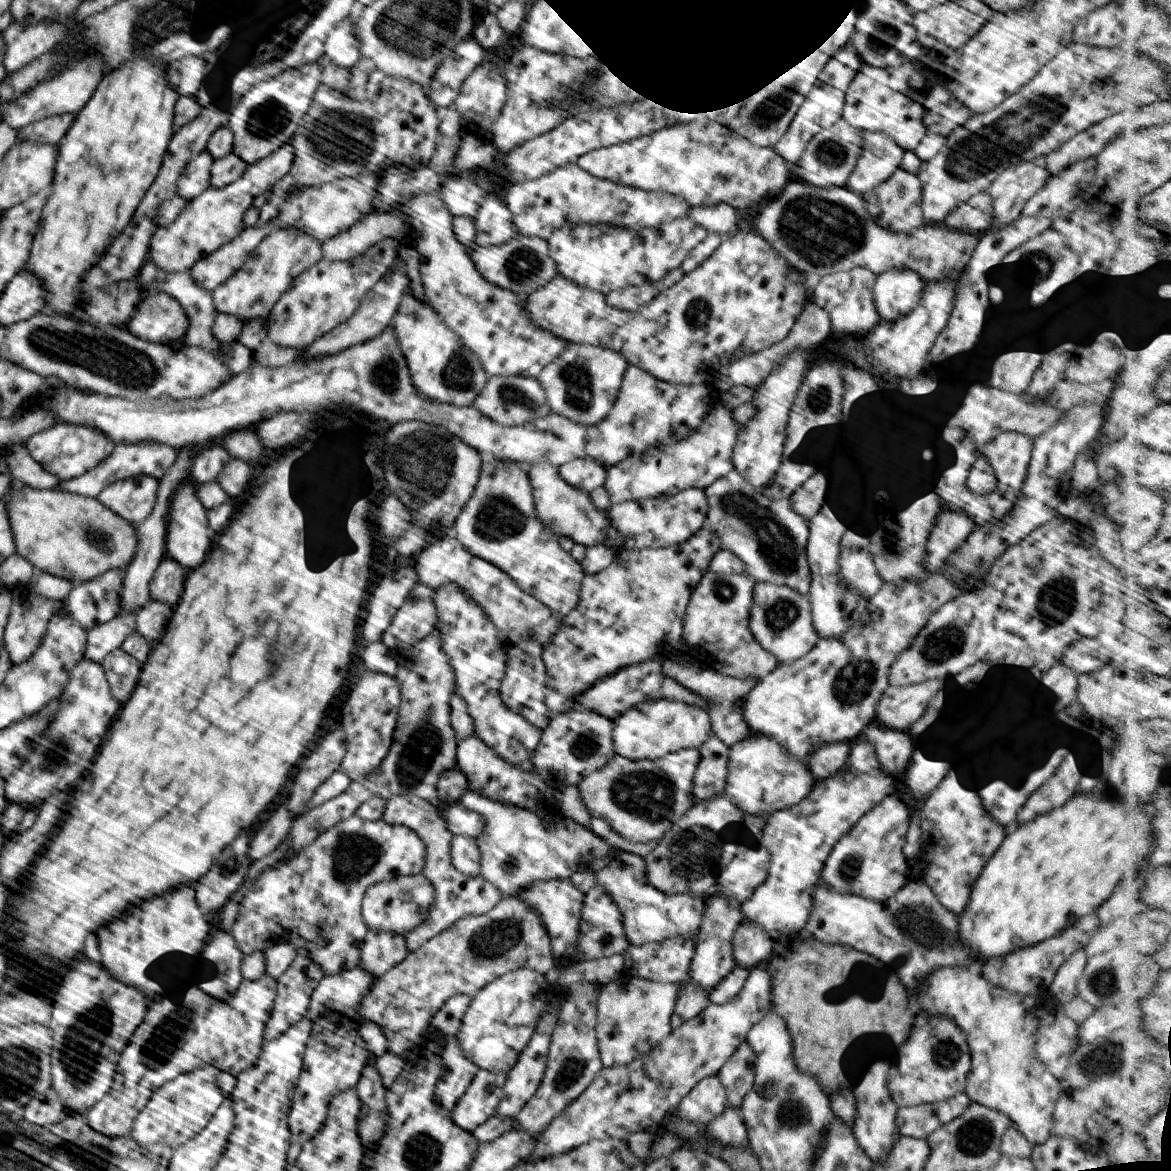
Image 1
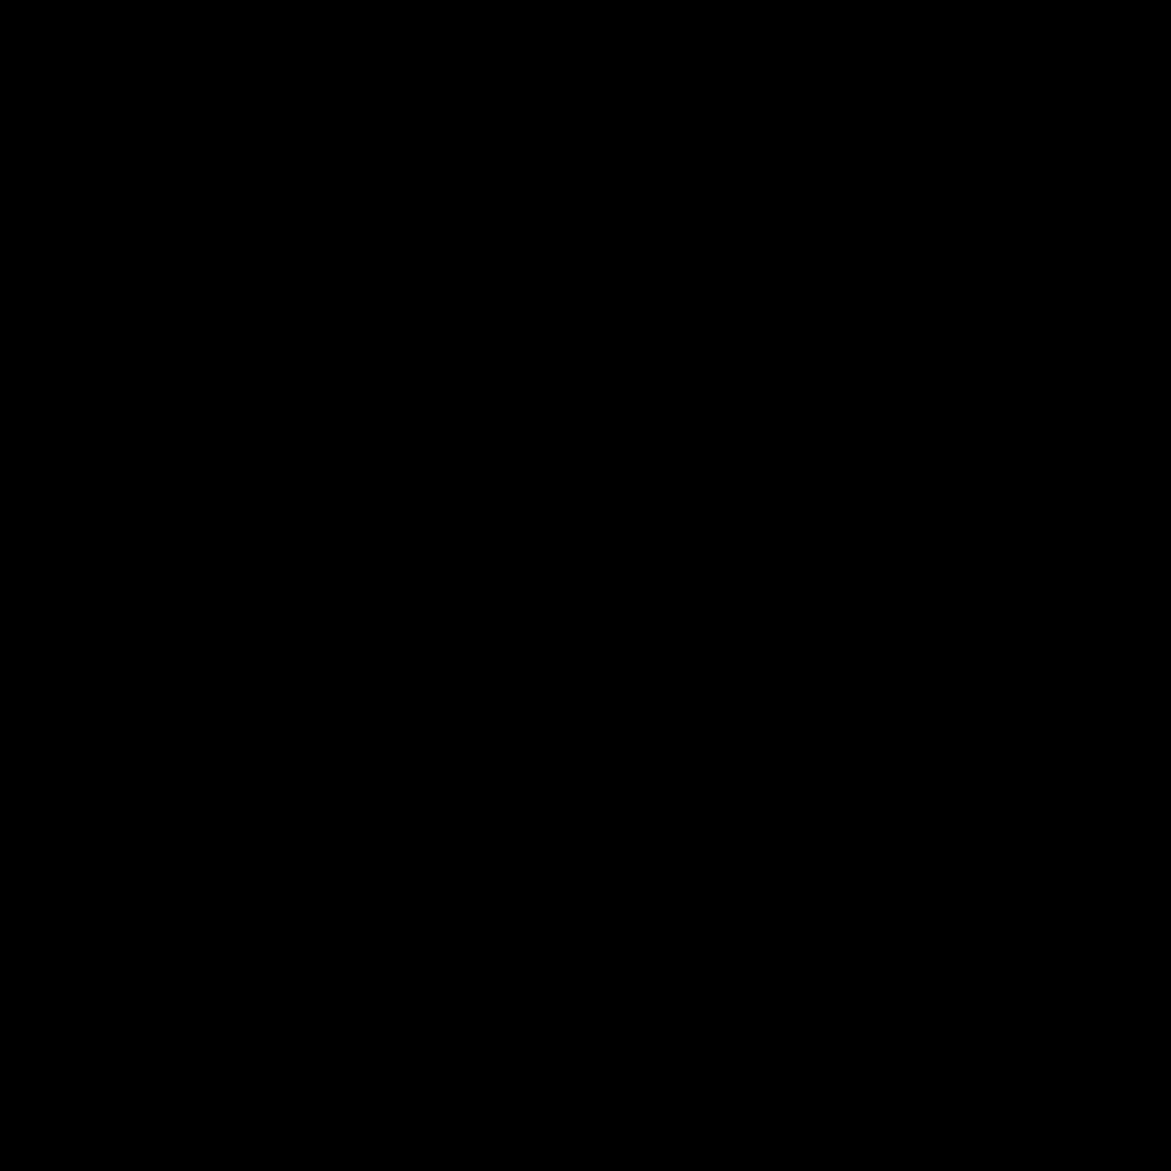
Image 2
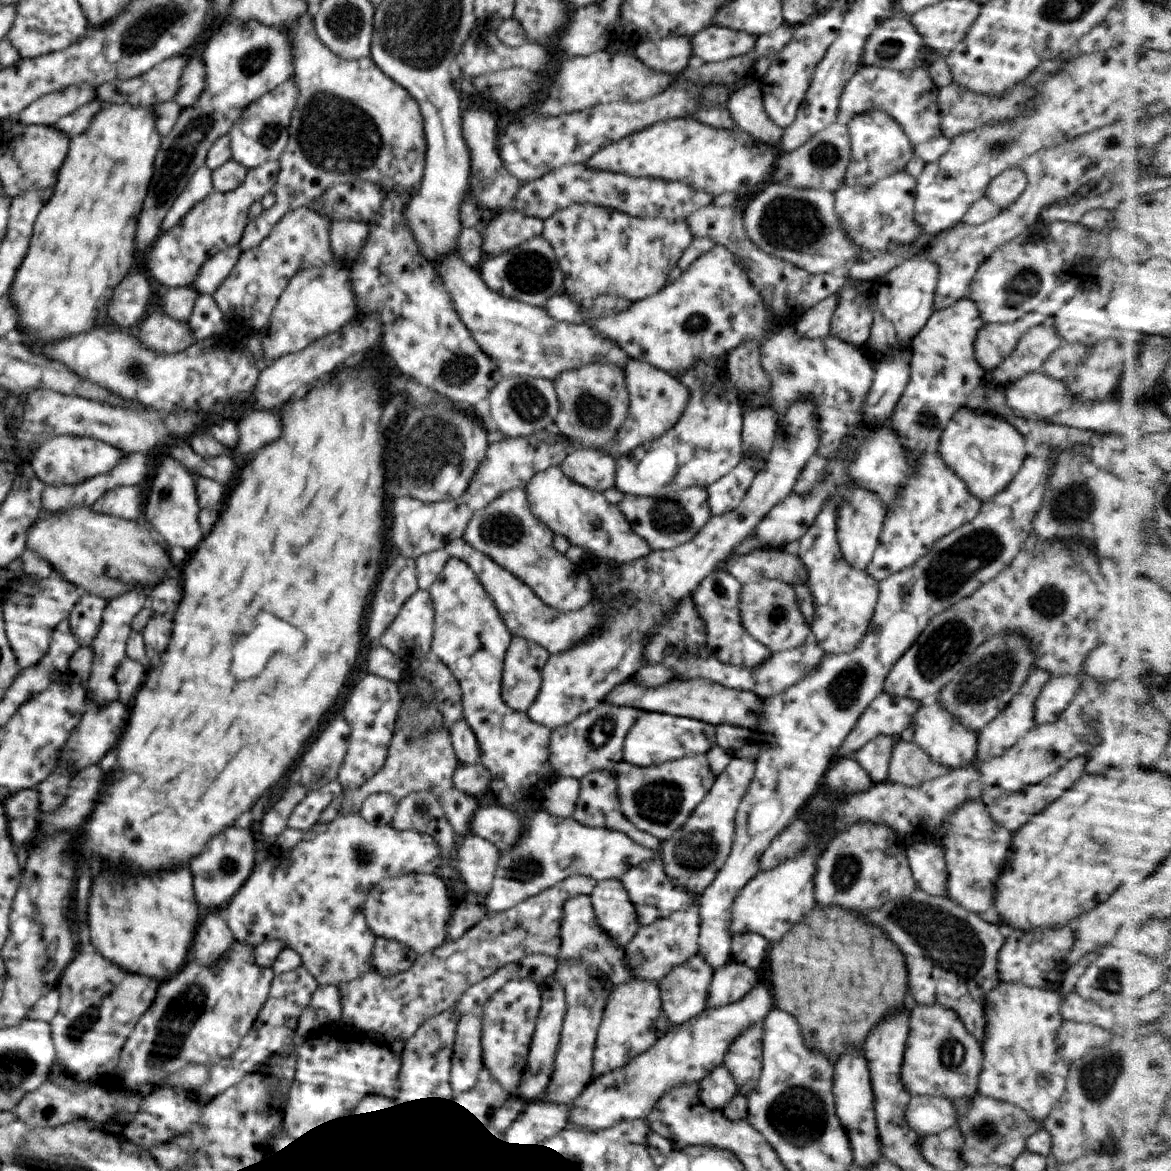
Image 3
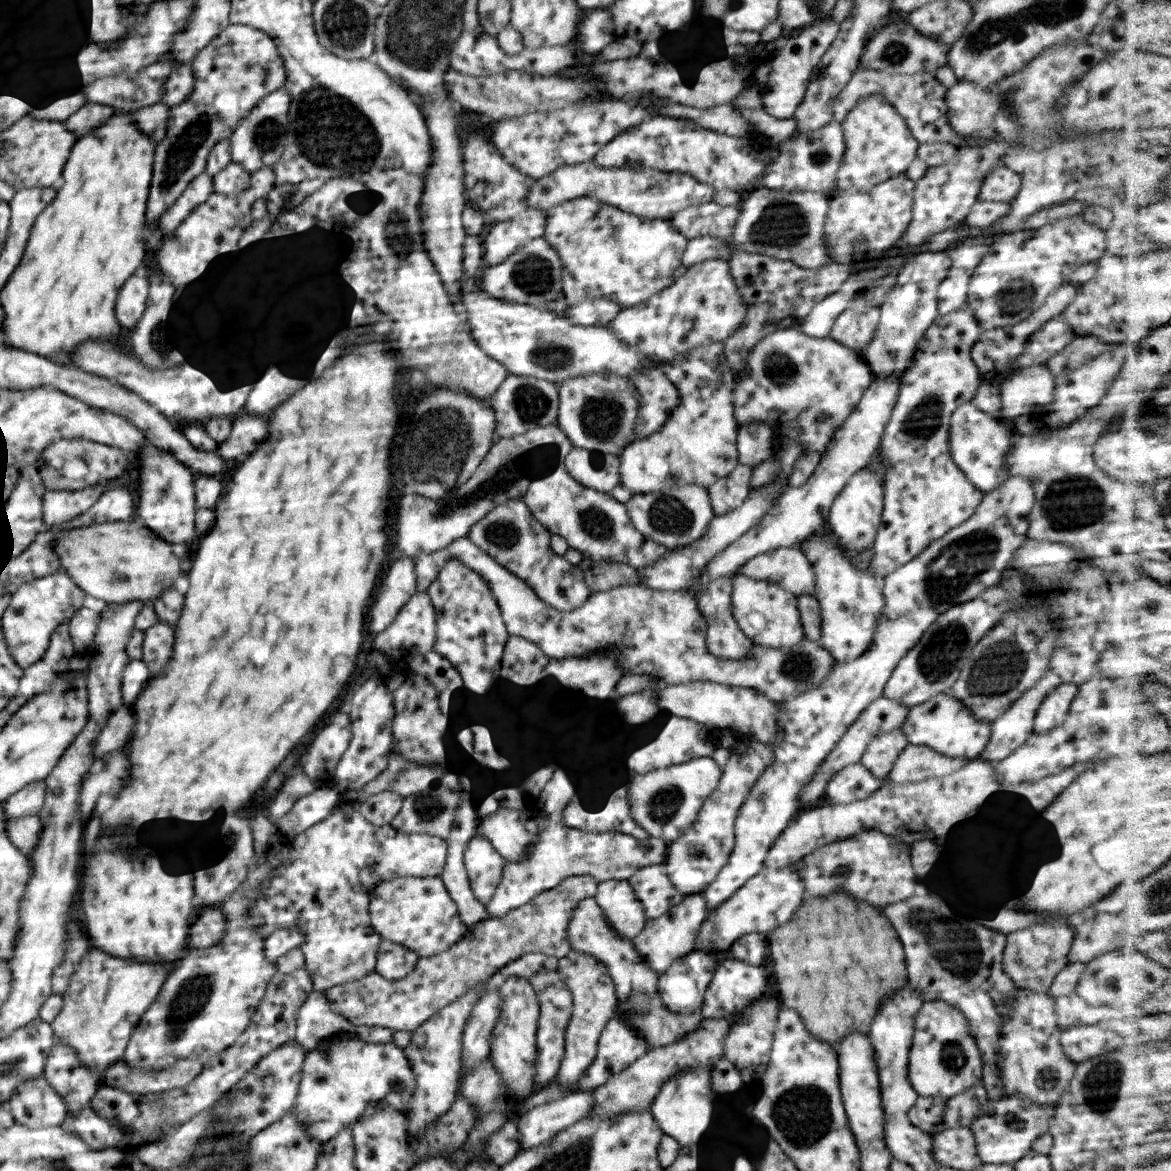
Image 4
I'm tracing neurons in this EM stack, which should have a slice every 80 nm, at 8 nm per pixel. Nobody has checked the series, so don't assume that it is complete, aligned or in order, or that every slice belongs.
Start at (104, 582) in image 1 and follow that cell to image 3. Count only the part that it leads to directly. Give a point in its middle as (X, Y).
(86, 619)

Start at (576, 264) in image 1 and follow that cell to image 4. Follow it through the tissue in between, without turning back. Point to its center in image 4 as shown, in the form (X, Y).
(605, 254)

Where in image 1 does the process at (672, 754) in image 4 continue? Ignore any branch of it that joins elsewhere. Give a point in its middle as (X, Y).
(653, 729)

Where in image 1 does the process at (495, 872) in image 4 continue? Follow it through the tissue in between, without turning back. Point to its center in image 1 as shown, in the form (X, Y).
(466, 855)

